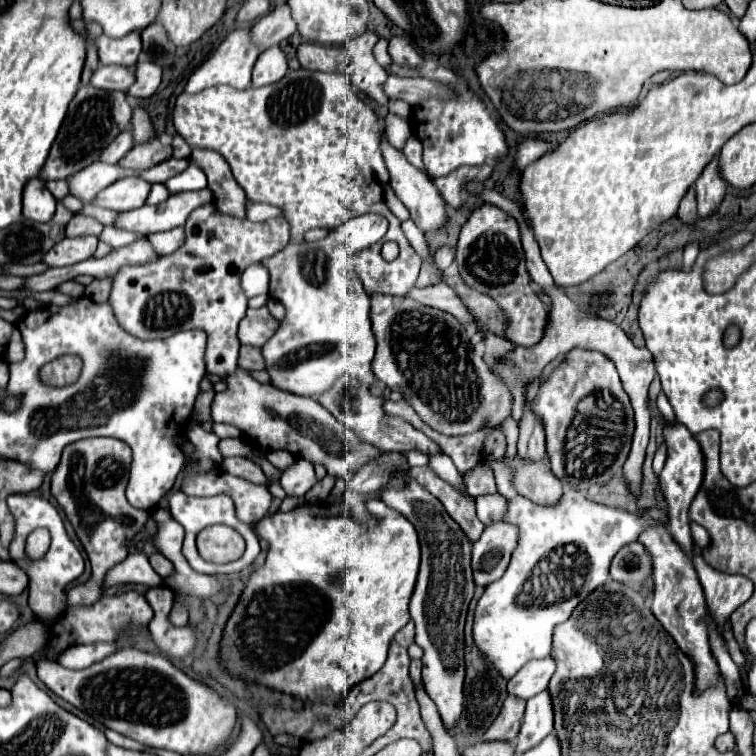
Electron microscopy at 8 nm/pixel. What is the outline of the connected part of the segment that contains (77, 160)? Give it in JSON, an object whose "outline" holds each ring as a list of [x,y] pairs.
{"outline":[[[82,85],[72,99],[66,119],[60,127],[60,133],[52,145],[48,155],[48,163],[44,163],[44,171],[40,171],[40,179],[68,179],[76,171],[92,165],[100,159],[102,151],[116,139],[116,135],[130,127],[132,107],[122,91],[102,91],[92,85]]]}

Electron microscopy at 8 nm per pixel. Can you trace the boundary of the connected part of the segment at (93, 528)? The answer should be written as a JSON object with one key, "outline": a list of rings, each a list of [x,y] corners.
{"outline":[[[94,437],[68,445],[52,475],[52,495],[60,507],[72,507],[72,511],[78,511],[78,539],[84,545],[91,564],[90,581],[76,587],[76,605],[94,605],[102,597],[106,573],[128,555],[128,541],[148,519],[148,511],[132,507],[126,499],[130,463],[132,449],[124,441]]]}

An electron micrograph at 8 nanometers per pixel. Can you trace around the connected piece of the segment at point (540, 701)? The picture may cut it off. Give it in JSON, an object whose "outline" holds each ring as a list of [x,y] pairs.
{"outline":[[[546,689],[540,695],[528,699],[526,703],[522,727],[516,737],[516,755],[522,755],[524,751],[532,749],[552,731],[554,731],[554,707],[552,695]]]}

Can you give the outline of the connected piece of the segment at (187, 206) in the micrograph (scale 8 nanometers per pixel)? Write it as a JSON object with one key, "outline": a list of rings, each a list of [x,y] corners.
{"outline":[[[210,189],[176,193],[160,205],[142,205],[138,209],[120,213],[120,221],[116,221],[116,227],[136,231],[142,235],[168,231],[174,227],[182,227],[194,209],[204,207],[208,203],[212,203]]]}

